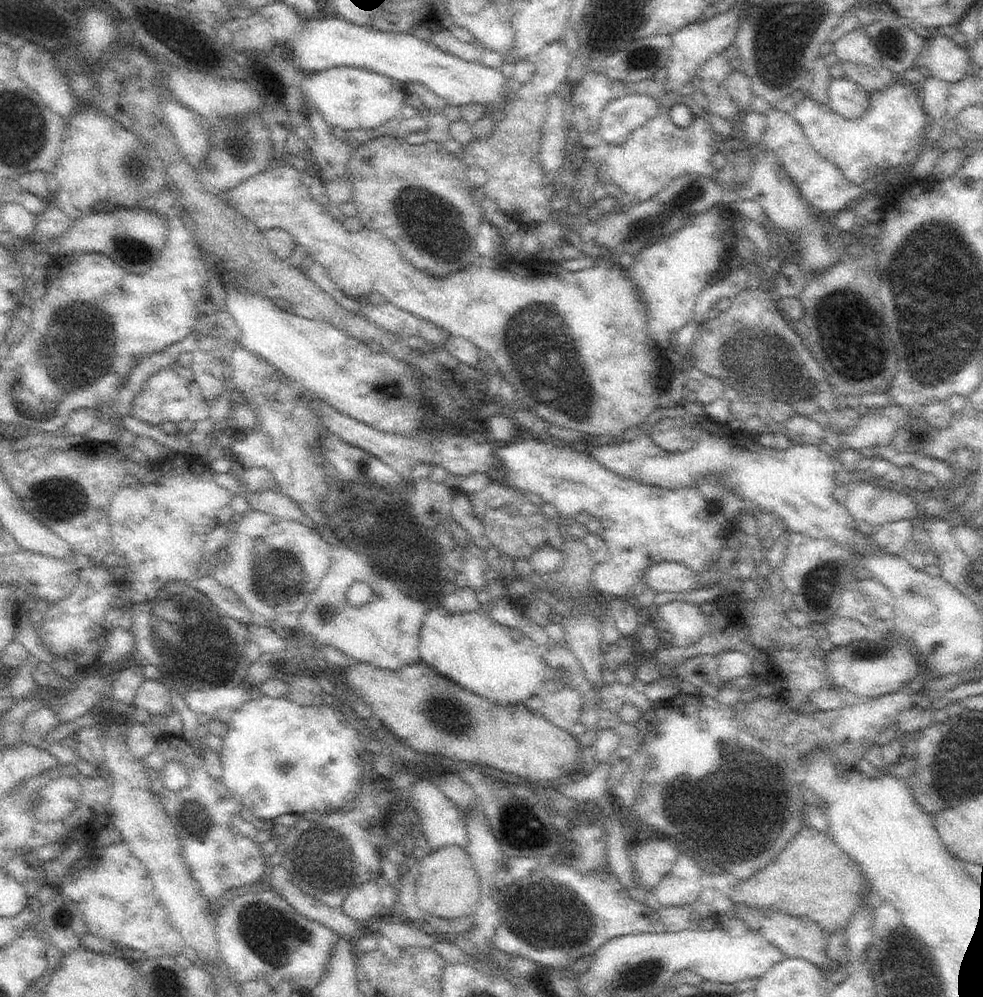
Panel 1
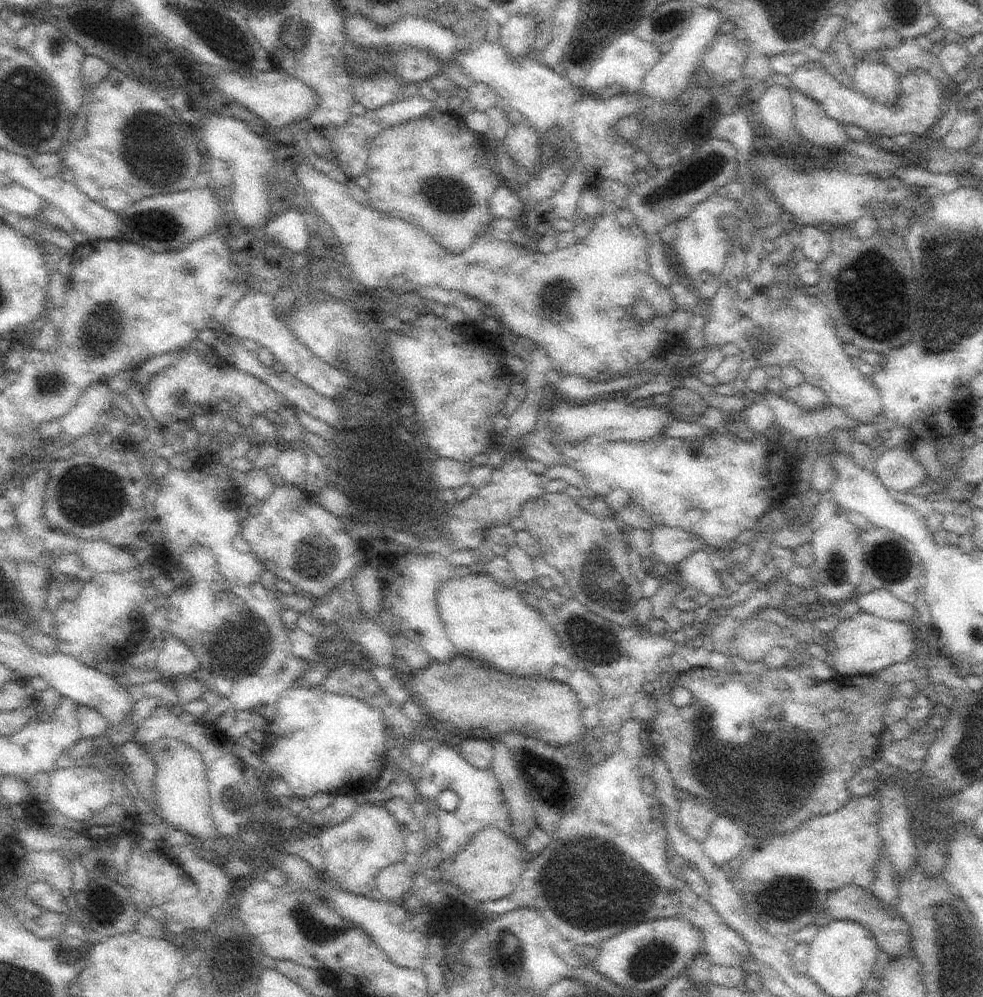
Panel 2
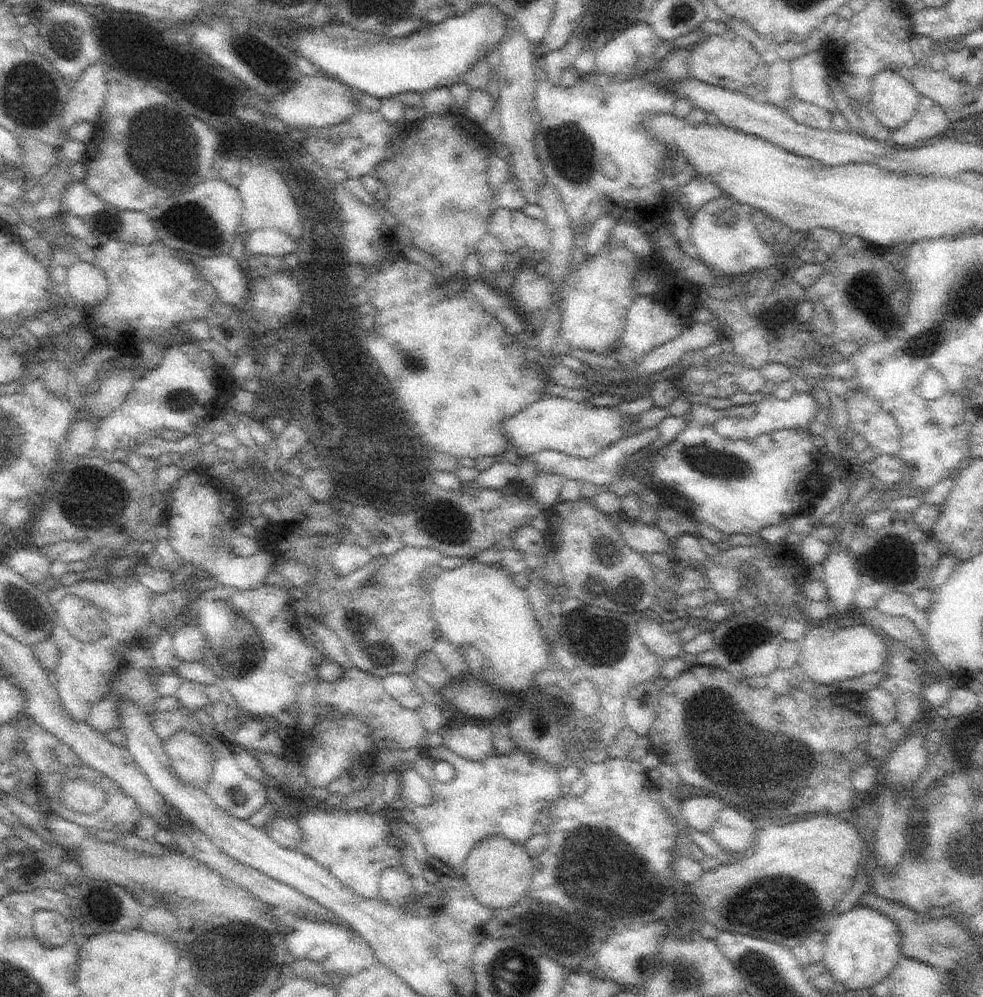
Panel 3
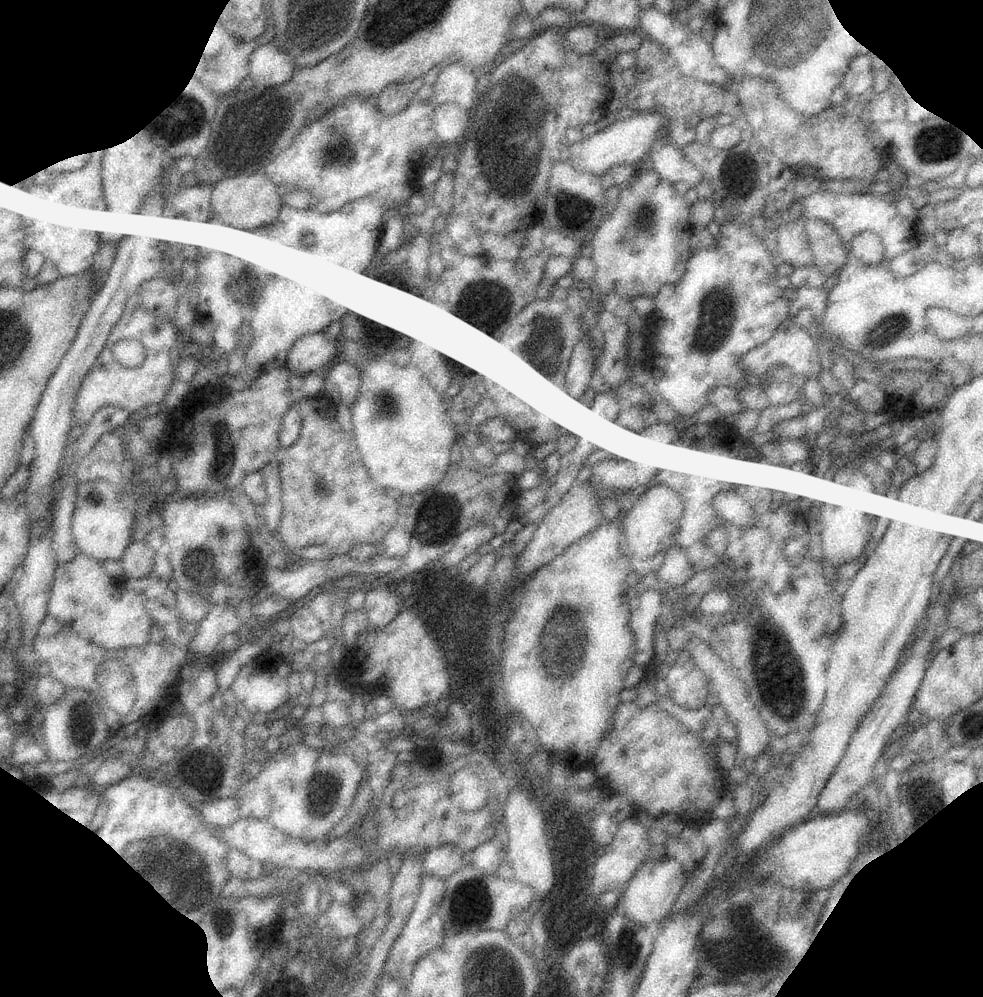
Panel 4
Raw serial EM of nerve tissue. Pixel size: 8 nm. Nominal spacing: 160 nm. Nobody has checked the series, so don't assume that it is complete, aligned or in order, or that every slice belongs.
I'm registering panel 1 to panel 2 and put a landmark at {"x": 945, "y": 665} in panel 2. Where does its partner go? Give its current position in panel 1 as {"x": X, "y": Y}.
{"x": 917, "y": 702}

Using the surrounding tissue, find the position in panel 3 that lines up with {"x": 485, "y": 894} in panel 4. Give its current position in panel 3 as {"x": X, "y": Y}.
{"x": 227, "y": 217}

